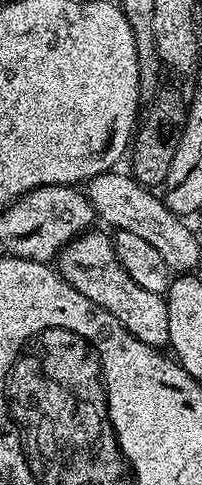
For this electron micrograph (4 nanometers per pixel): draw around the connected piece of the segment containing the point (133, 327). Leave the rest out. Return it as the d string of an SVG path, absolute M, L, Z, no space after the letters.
M87 230L68 242L56 257L56 271L67 280L75 290L84 294L96 306L108 310L140 342L159 350L165 349L170 342L168 334L168 306L165 296L152 294L152 290L143 290L128 278L128 270L120 266L116 258L114 241L105 231Z

